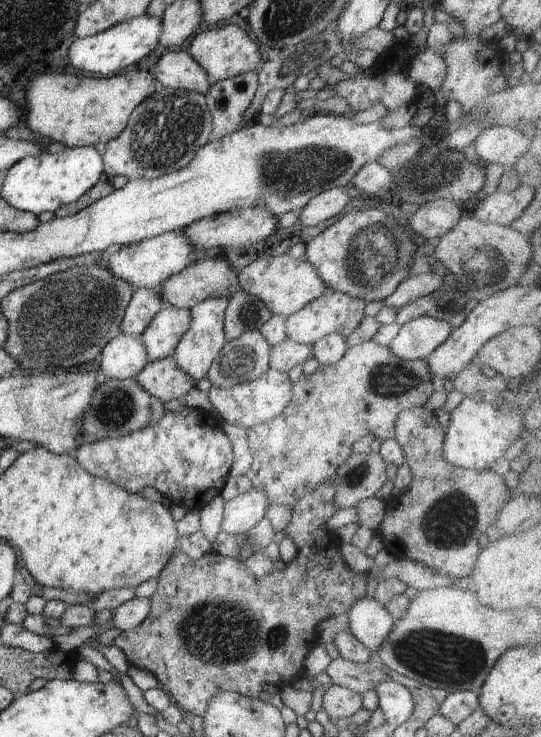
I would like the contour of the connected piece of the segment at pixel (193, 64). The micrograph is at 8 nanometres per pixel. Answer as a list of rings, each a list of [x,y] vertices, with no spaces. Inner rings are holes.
[[[167,51],[152,65],[150,74],[161,88],[179,91],[196,91],[203,95],[212,83],[207,72],[186,51]]]

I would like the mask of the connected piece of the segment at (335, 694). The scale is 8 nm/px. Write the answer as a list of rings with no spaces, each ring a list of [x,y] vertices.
[[[332,685],[323,695],[322,710],[328,714],[330,720],[350,718],[362,708],[363,697],[360,693],[338,685]]]

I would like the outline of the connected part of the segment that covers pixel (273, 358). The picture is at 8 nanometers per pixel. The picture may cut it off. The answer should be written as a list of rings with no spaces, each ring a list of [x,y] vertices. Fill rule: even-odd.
[[[286,338],[279,345],[271,347],[269,368],[289,371],[293,366],[303,366],[303,363],[312,356],[312,346]]]

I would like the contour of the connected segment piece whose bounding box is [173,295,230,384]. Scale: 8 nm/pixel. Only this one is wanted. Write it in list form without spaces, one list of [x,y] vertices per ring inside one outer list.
[[[220,295],[219,297],[210,297],[202,299],[202,302],[195,304],[189,309],[191,314],[190,326],[182,335],[178,346],[173,352],[176,364],[185,372],[194,378],[196,384],[207,376],[208,369],[213,365],[214,357],[221,351],[226,344],[225,332],[225,310],[227,309],[230,296]]]

